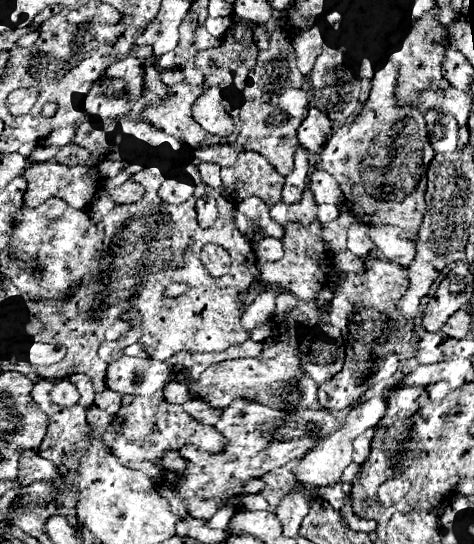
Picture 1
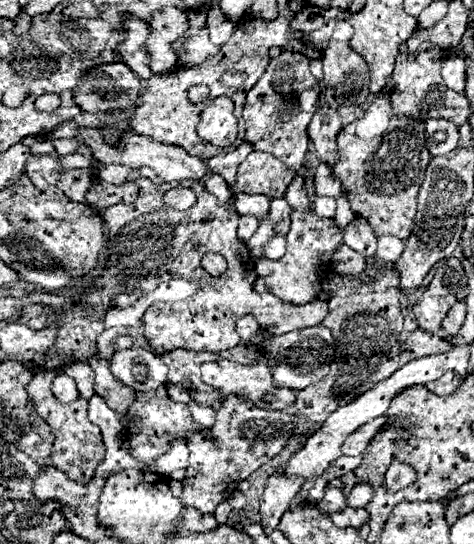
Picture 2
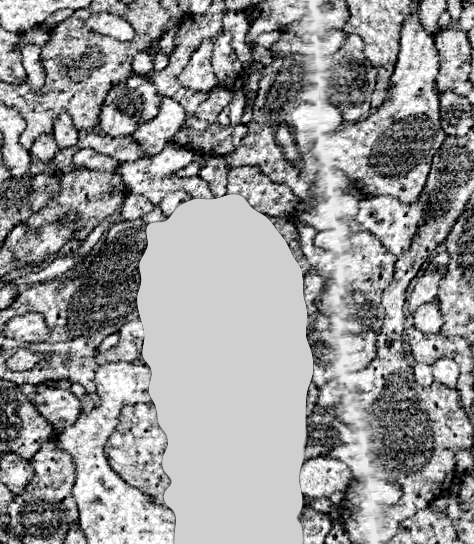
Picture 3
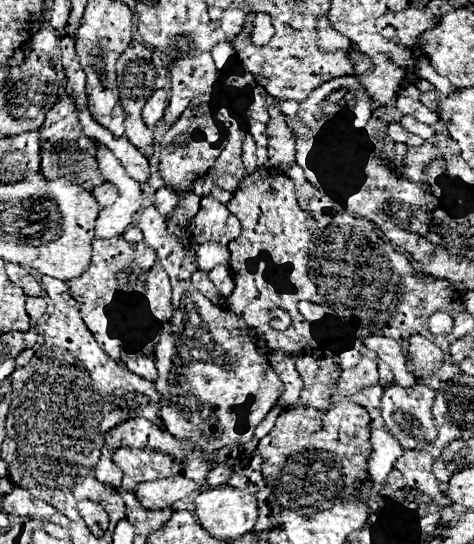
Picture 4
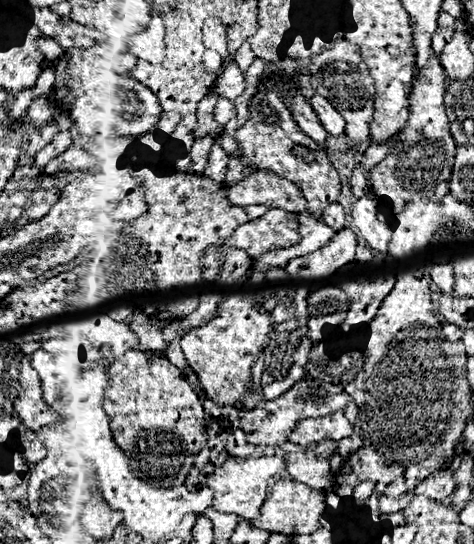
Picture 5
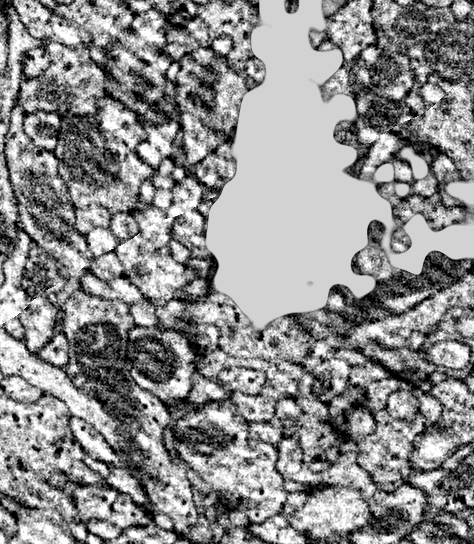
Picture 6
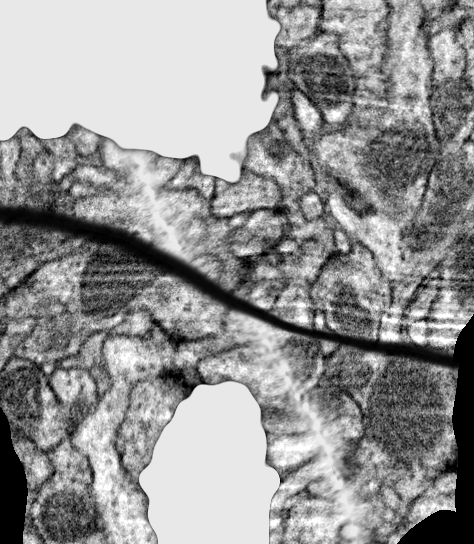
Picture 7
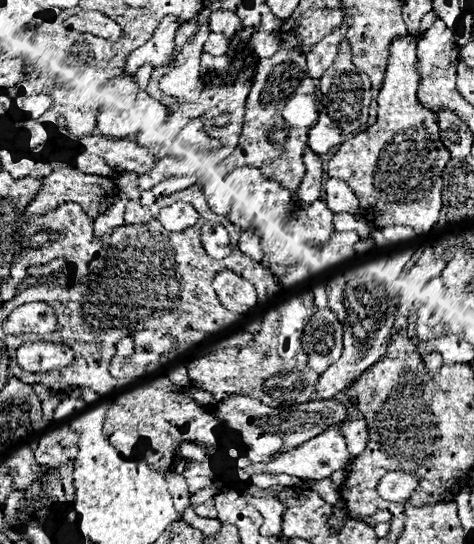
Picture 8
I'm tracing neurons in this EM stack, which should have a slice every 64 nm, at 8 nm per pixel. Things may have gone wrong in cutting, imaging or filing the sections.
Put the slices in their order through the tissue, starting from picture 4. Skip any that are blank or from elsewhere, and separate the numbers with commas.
4, 5, 7, 3, 8, 1, 2, 6

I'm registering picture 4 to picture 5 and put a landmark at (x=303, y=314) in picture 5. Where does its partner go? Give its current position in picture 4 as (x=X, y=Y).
(x=163, y=360)

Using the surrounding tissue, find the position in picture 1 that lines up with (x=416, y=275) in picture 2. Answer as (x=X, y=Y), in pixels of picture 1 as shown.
(x=422, y=281)

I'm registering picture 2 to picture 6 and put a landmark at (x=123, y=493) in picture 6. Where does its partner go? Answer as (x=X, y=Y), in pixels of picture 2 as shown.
(x=330, y=480)

